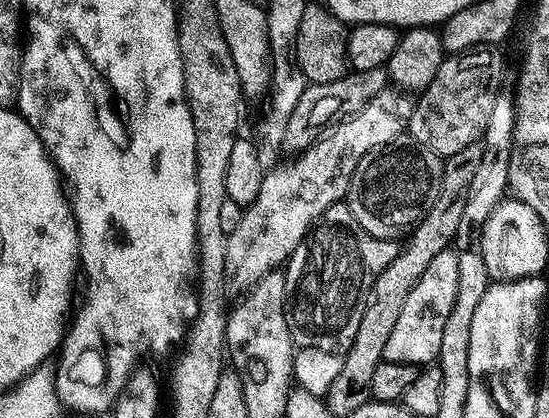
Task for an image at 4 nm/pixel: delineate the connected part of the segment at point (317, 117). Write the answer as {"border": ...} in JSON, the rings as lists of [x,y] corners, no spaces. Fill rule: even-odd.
{"border":[[[386,68],[351,71],[345,76],[336,78],[336,82],[323,84],[307,83],[304,94],[300,94],[300,102],[296,102],[296,110],[292,110],[292,118],[286,123],[281,147],[287,148],[287,153],[297,154],[307,148],[314,140],[340,120],[345,120],[354,112],[359,112],[376,94],[380,94],[388,87],[388,72]]]}

